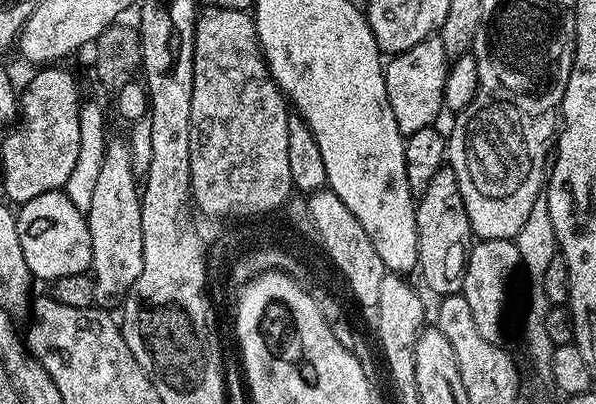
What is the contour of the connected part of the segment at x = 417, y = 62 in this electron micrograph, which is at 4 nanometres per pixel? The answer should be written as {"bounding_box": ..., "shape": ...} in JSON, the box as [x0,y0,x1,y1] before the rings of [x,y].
{"bounding_box":[384,35,451,137],"shape":[[[439,35],[423,39],[423,43],[415,43],[411,51],[392,54],[384,62],[387,99],[391,103],[391,115],[395,115],[395,127],[399,127],[402,137],[423,131],[423,127],[433,125],[436,117],[443,113],[443,87],[450,64],[451,58],[443,49],[443,39]]]}

